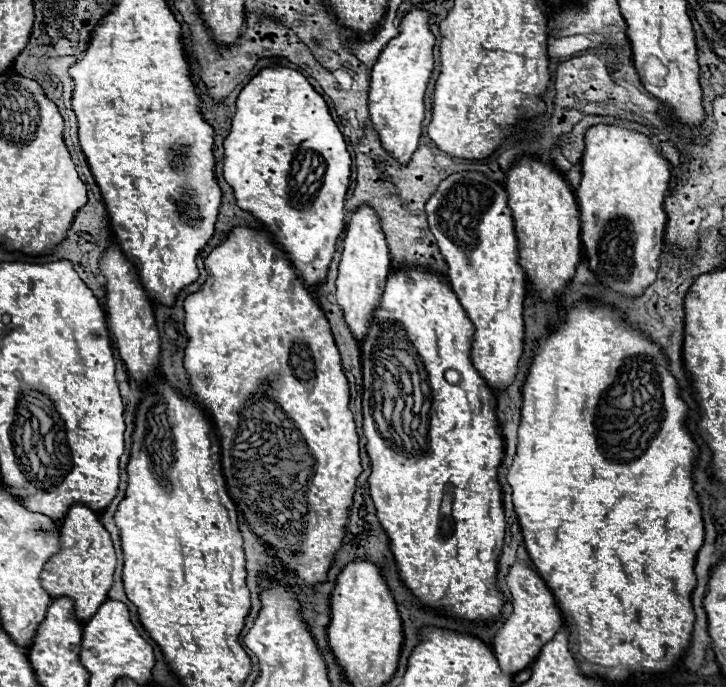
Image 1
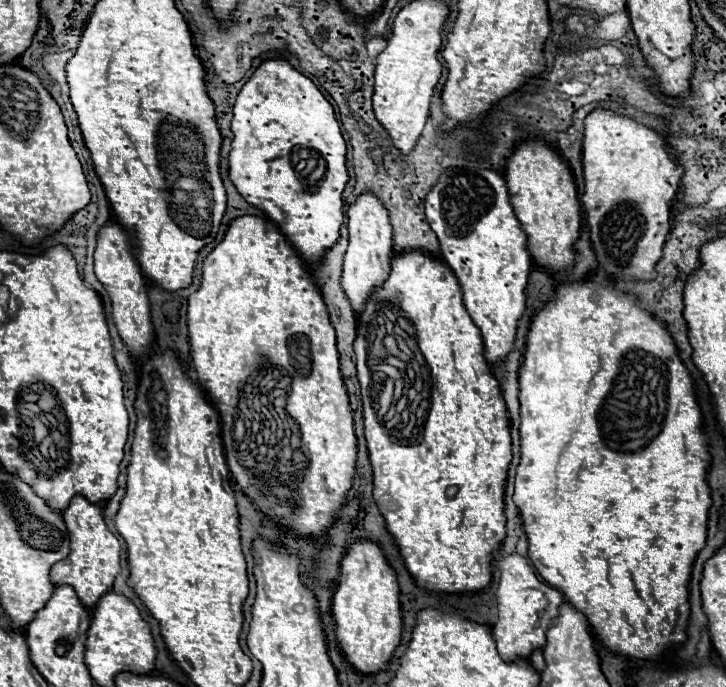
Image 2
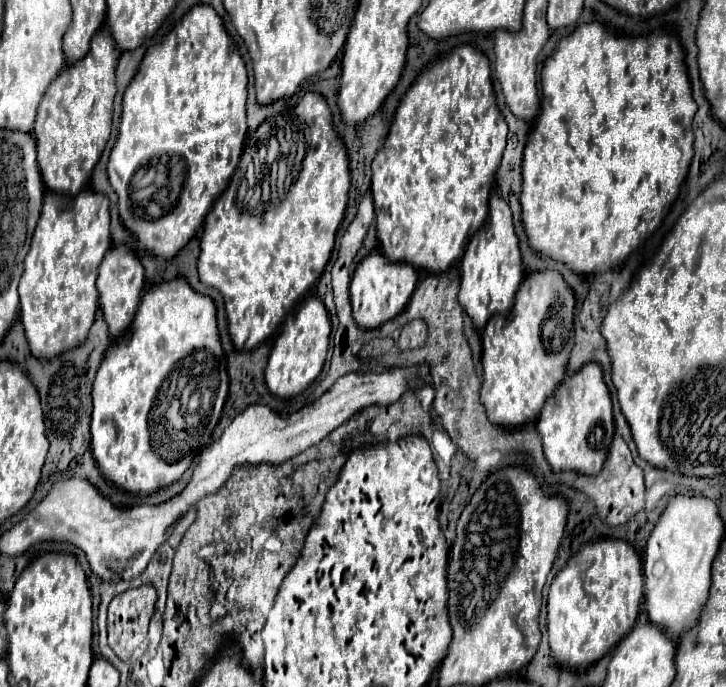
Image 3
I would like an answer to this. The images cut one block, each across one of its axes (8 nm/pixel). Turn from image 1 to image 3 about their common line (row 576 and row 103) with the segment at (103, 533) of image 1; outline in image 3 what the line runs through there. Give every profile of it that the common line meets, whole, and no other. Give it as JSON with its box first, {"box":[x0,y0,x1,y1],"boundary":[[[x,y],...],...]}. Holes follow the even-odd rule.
{"box":[34,28,118,196],"boundary":[[[102,28],[90,46],[90,52],[74,66],[62,70],[48,86],[34,122],[34,138],[38,148],[38,168],[44,186],[50,192],[76,196],[90,180],[92,168],[112,132],[112,102],[116,94],[118,50],[106,28]]]}

